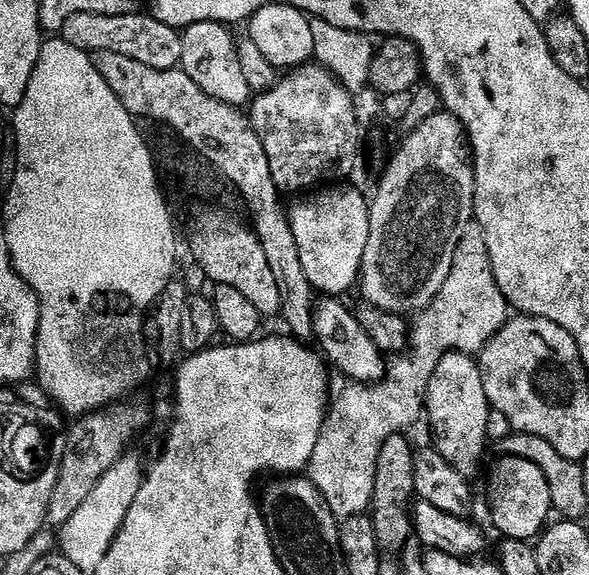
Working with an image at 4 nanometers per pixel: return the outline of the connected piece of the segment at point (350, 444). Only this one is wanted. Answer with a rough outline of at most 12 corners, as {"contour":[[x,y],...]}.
{"contour":[[324,425],[306,475],[339,520],[365,514],[378,439]]}

